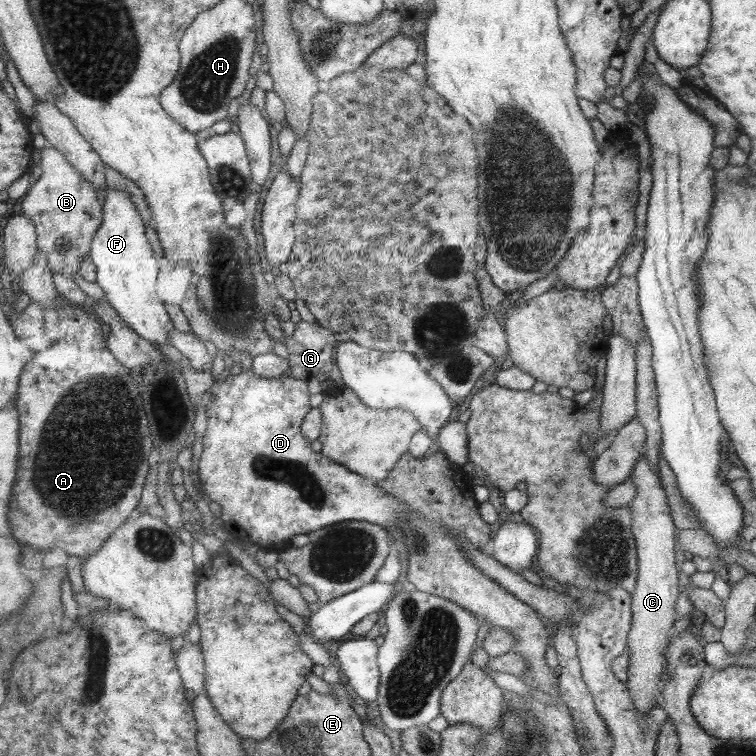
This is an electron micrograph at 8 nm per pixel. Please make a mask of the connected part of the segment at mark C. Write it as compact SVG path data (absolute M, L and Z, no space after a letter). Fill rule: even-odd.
M645 457L635 463L627 480L635 486L635 497L628 502L633 526L631 528L635 544L638 544L638 583L630 593L633 623L629 630L629 666L627 666L627 686L633 695L638 712L646 714L655 708L655 698L659 694L657 682L665 667L669 630L673 626L673 604L677 598L677 570L675 570L675 536L665 494L661 490L659 478L650 468Z

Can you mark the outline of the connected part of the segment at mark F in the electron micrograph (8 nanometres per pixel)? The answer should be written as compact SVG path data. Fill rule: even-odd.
M111 189L103 197L103 222L99 226L93 243L90 244L89 258L96 269L96 282L105 293L105 299L127 326L139 337L156 348L167 336L169 318L163 310L161 300L155 294L155 276L161 266L153 260L151 246L145 240L145 228L135 212L127 192Z

